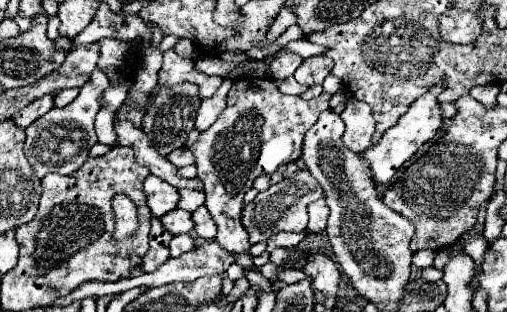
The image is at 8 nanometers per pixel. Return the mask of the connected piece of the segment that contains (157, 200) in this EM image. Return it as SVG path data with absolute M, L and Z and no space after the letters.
M149 175L145 179L145 197L153 217L163 217L167 211L175 209L179 201L177 189L173 185L167 185L167 181L155 175Z

